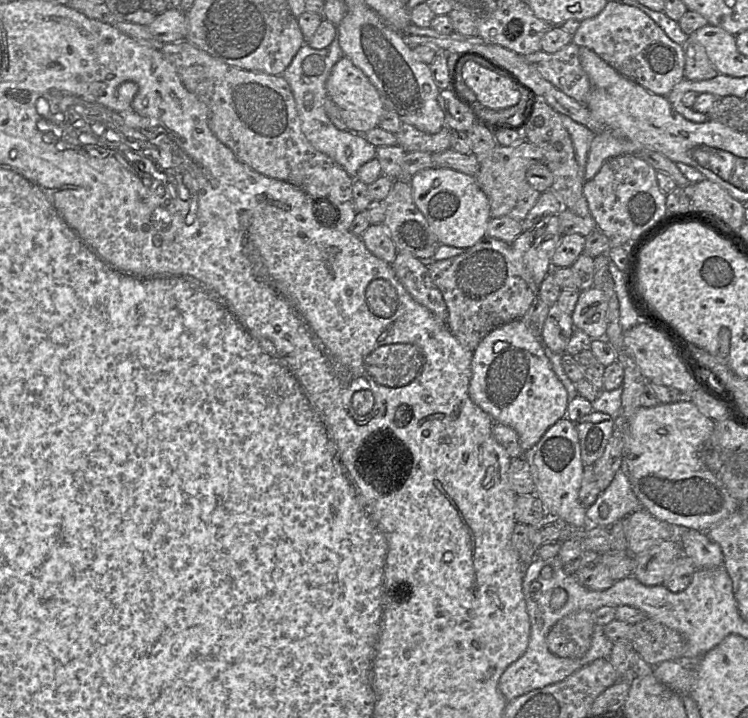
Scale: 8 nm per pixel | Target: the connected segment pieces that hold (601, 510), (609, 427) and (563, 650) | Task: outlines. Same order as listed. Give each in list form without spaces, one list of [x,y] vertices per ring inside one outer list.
[[[619,469],[610,485],[586,509],[586,516],[592,524],[609,528],[641,507],[626,474]]]
[[[592,411],[575,422],[580,453],[584,466],[593,465],[604,453],[617,427],[617,420],[609,414]]]
[[[588,610],[565,616],[547,635],[549,651],[557,657],[581,658],[590,648],[594,627],[593,612]]]

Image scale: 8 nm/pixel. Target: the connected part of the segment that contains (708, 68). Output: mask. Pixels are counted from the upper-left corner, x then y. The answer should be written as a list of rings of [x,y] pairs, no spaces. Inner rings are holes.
[[[695,32],[688,36],[682,46],[685,55],[684,78],[701,81],[714,78],[719,74],[705,48],[697,41]]]

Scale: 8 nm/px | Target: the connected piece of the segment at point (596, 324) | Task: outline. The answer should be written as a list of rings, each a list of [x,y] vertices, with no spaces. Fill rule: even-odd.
[[[595,286],[580,291],[571,314],[575,329],[585,332],[592,339],[603,339],[607,329],[607,296]]]

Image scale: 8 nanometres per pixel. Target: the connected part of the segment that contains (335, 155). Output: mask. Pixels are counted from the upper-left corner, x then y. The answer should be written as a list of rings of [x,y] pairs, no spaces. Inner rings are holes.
[[[337,37],[323,49],[314,49],[308,43],[303,44],[294,56],[290,65],[282,76],[289,83],[297,105],[301,128],[309,142],[319,151],[323,152],[353,178],[359,168],[376,157],[376,148],[368,142],[364,135],[349,130],[340,130],[330,121],[325,111],[325,101],[328,98],[326,82],[334,65],[344,56]]]

